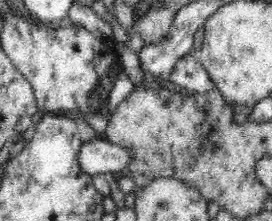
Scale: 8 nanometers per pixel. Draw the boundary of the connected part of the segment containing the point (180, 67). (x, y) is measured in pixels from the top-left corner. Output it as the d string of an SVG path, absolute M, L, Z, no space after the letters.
M188 52L179 62L176 62L174 70L170 72L169 82L174 87L186 89L190 93L205 93L209 90L216 89L214 81L193 55Z

